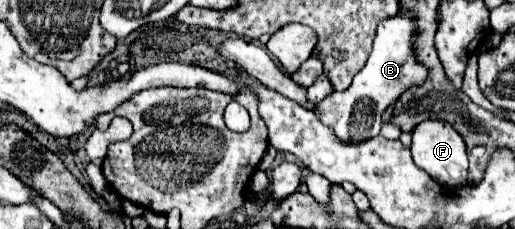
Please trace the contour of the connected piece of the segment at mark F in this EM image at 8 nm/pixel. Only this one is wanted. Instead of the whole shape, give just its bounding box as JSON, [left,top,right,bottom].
[412,120,468,188]

